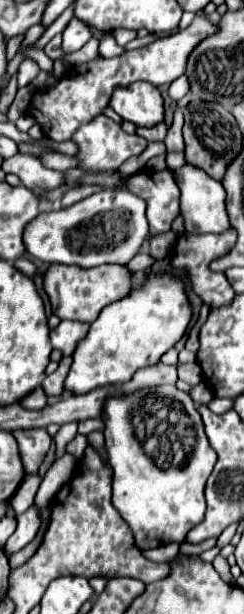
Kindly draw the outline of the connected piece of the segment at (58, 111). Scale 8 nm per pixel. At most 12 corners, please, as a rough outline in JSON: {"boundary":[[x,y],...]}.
{"boundary":[[206,16],[118,58],[70,68],[30,114],[62,142],[136,80],[170,84],[216,32]]}

